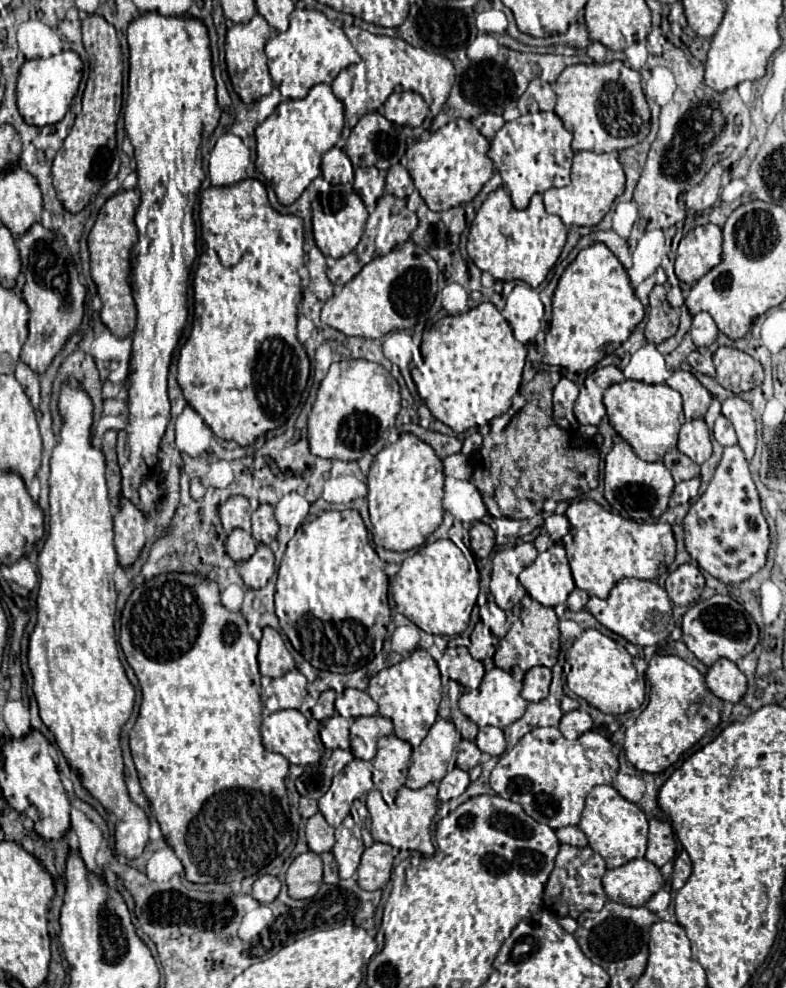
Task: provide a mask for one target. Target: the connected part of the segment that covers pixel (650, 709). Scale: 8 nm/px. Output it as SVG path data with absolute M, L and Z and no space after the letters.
M655 655L645 673L649 685L649 703L625 731L625 755L635 769L645 773L661 773L673 765L679 755L691 749L707 731L721 721L723 701L705 685L705 677L681 657Z

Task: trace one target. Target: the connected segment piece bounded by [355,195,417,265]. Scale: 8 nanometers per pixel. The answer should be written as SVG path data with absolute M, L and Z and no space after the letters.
M383 195L375 210L369 213L365 231L355 253L365 265L393 247L405 243L417 227L417 215L407 209L405 199Z

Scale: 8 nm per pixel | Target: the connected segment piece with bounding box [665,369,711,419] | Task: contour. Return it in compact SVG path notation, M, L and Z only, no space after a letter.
M677 369L671 373L671 377L665 381L683 397L683 411L687 419L699 419L705 415L711 403L711 393L695 379L691 371Z

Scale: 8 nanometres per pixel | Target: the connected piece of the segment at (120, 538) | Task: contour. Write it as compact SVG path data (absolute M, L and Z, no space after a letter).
M121 497L119 511L113 517L115 549L123 567L131 565L145 545L145 515L129 499Z

